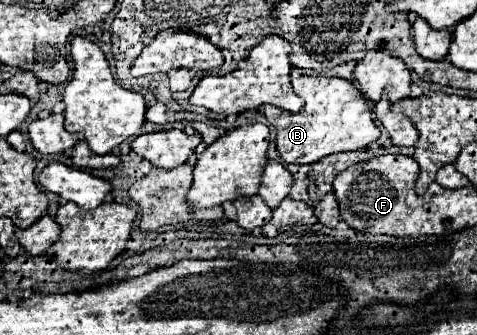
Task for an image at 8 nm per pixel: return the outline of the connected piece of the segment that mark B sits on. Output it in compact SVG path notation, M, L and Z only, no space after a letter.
M294 76L294 92L306 102L306 106L298 114L290 114L276 106L262 106L268 124L276 128L276 152L286 164L314 164L324 156L336 152L350 152L350 150L364 150L370 142L378 140L380 130L372 120L372 112L368 102L358 94L356 86L350 80L342 78L326 78L326 76Z

